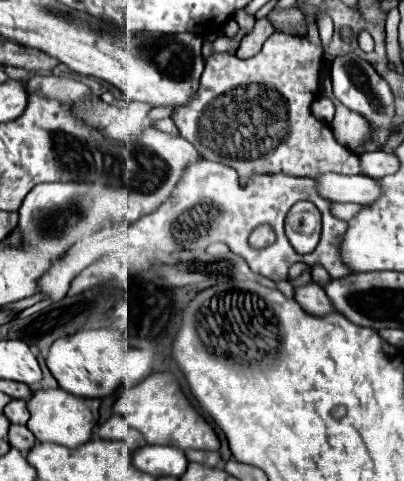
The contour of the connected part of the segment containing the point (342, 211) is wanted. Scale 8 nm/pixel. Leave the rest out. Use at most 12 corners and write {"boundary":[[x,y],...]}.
{"boundary":[[332,204],[330,212],[340,220],[350,220],[358,204]]}

